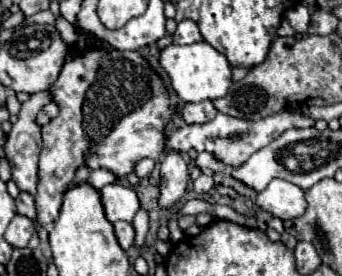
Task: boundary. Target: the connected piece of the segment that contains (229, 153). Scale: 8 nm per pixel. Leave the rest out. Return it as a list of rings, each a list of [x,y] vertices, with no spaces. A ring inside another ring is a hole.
[[[281,110],[273,116],[265,116],[261,120],[241,120],[241,118],[233,118],[227,114],[217,114],[211,122],[205,124],[191,124],[185,128],[179,128],[175,132],[169,134],[167,138],[167,148],[171,150],[179,150],[179,152],[187,152],[191,148],[195,148],[197,152],[211,152],[219,162],[223,162],[229,168],[237,168],[241,166],[253,152],[257,152],[259,148],[267,146],[269,142],[273,142],[277,136],[281,136],[285,130],[289,128],[311,128],[315,126],[315,118],[307,116],[305,112],[295,112],[295,110]]]

